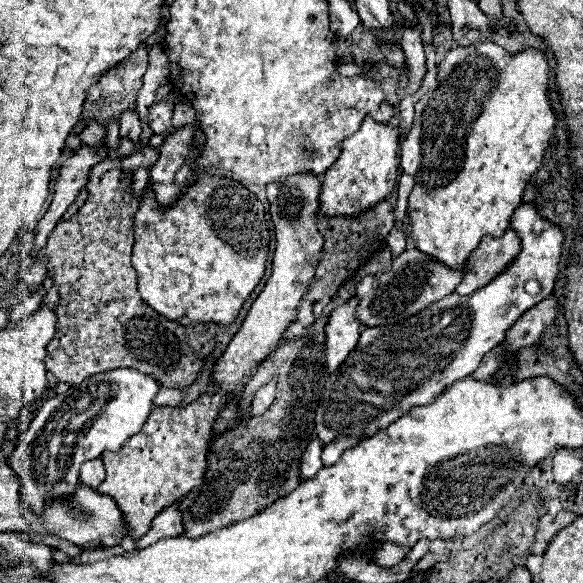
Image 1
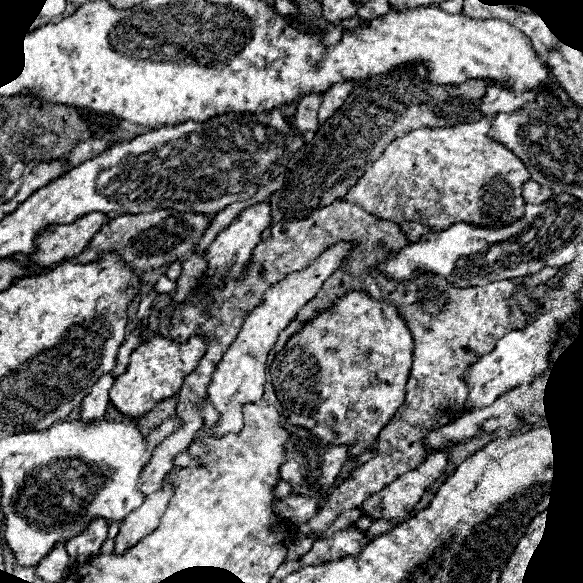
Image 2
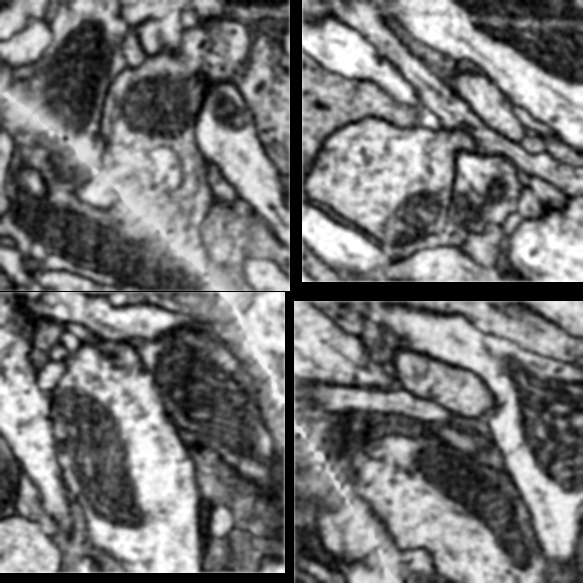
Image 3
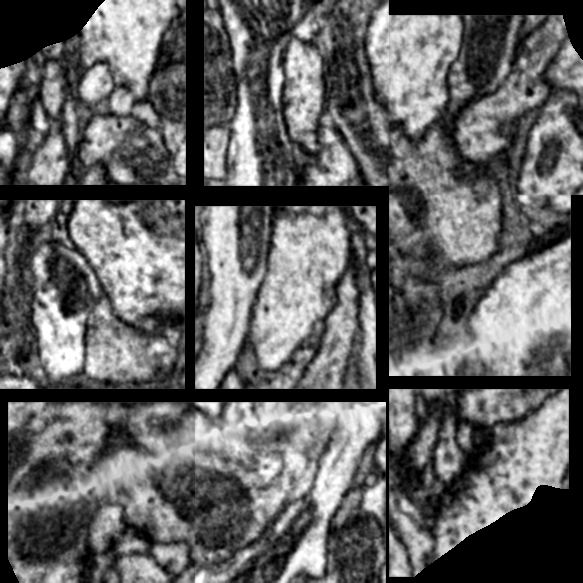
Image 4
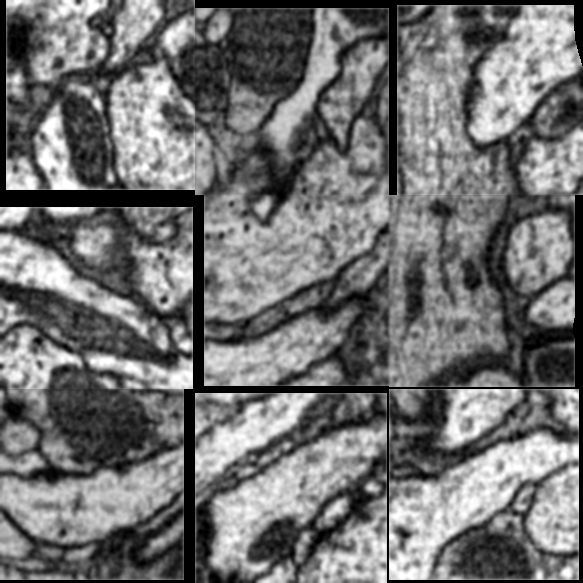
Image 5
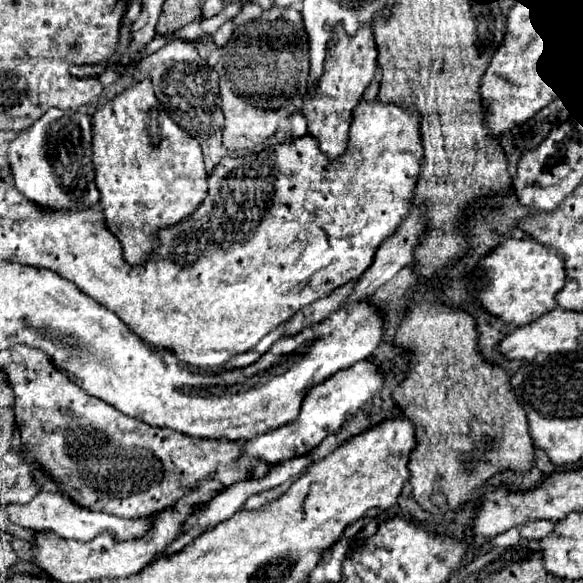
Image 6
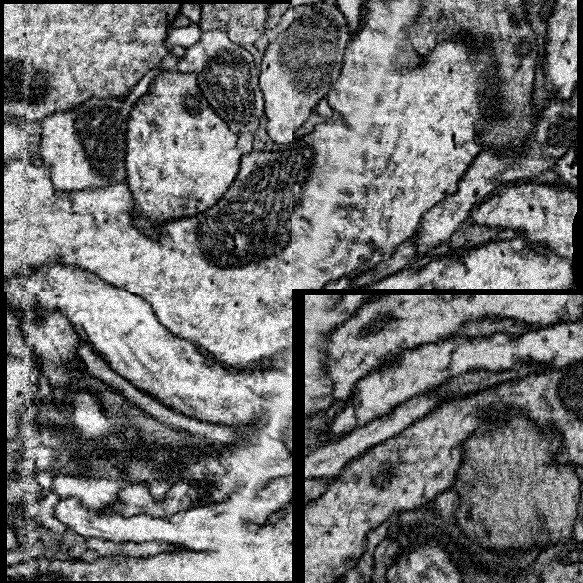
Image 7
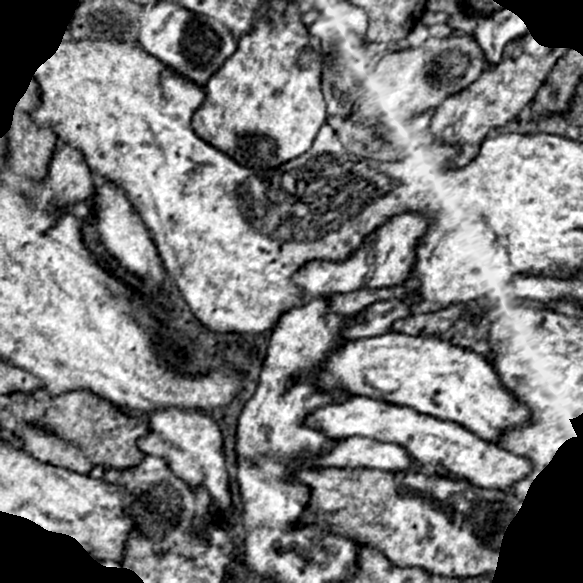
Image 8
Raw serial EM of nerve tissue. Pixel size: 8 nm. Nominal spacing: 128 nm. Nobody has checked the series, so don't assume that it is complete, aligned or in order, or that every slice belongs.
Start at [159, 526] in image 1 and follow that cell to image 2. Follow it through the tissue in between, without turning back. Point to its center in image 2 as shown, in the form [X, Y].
[497, 98]

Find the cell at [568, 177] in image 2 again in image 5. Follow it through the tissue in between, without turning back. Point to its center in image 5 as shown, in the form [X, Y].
[69, 511]

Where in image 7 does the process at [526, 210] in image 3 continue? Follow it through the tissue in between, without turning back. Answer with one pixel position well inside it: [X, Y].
[276, 11]

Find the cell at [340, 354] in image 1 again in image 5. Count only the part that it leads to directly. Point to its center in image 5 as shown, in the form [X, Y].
[236, 268]

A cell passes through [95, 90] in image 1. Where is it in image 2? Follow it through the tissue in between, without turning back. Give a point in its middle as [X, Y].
[349, 540]

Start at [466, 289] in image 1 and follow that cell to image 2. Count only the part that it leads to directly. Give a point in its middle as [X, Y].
[56, 241]

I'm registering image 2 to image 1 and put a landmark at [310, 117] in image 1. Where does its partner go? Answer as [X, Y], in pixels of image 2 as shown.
[194, 431]

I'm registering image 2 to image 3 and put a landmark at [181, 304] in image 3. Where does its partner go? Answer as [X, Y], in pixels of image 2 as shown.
[295, 161]

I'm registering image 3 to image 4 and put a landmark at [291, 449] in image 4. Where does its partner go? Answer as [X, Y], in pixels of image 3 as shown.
[165, 208]

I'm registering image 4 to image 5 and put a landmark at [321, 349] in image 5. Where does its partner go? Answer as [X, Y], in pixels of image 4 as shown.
[353, 365]

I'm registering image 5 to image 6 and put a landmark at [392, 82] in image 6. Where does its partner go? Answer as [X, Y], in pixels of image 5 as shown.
[412, 58]

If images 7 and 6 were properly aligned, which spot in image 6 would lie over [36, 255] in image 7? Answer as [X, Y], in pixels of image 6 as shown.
[3, 261]

